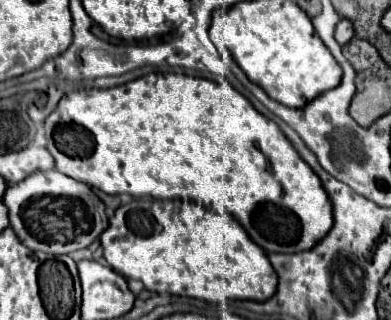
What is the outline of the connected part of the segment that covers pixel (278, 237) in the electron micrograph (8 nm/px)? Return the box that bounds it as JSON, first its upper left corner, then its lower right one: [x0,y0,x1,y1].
[44,73,332,253]

